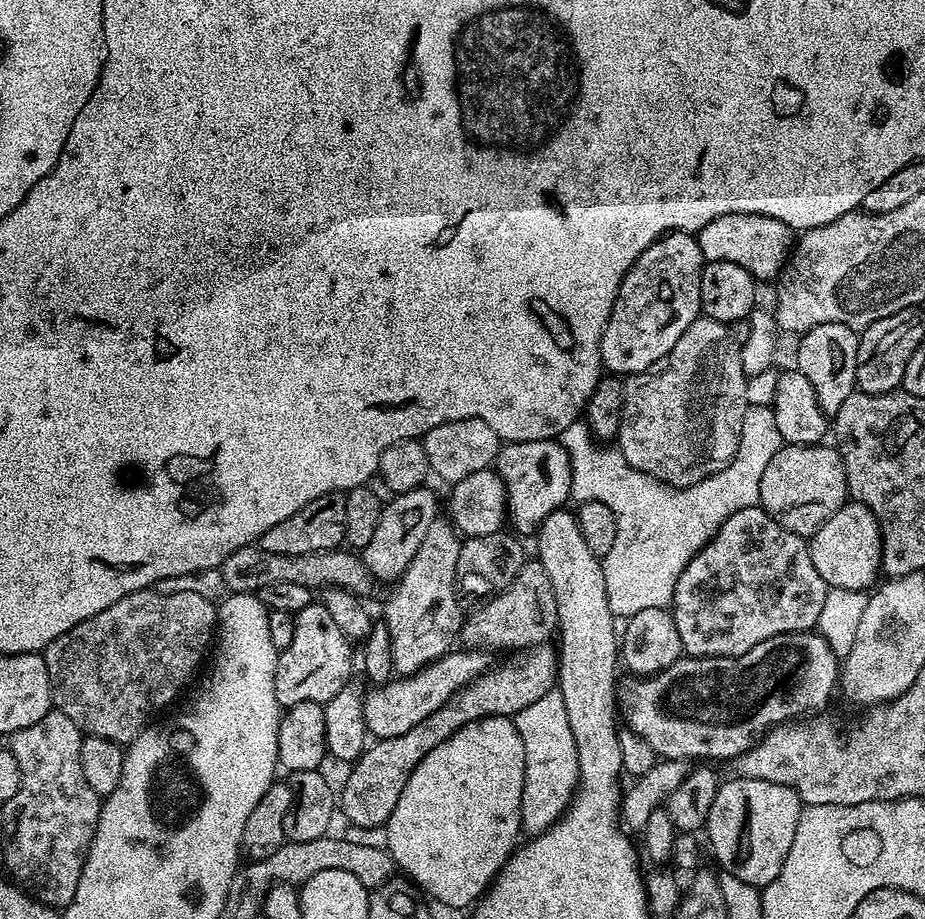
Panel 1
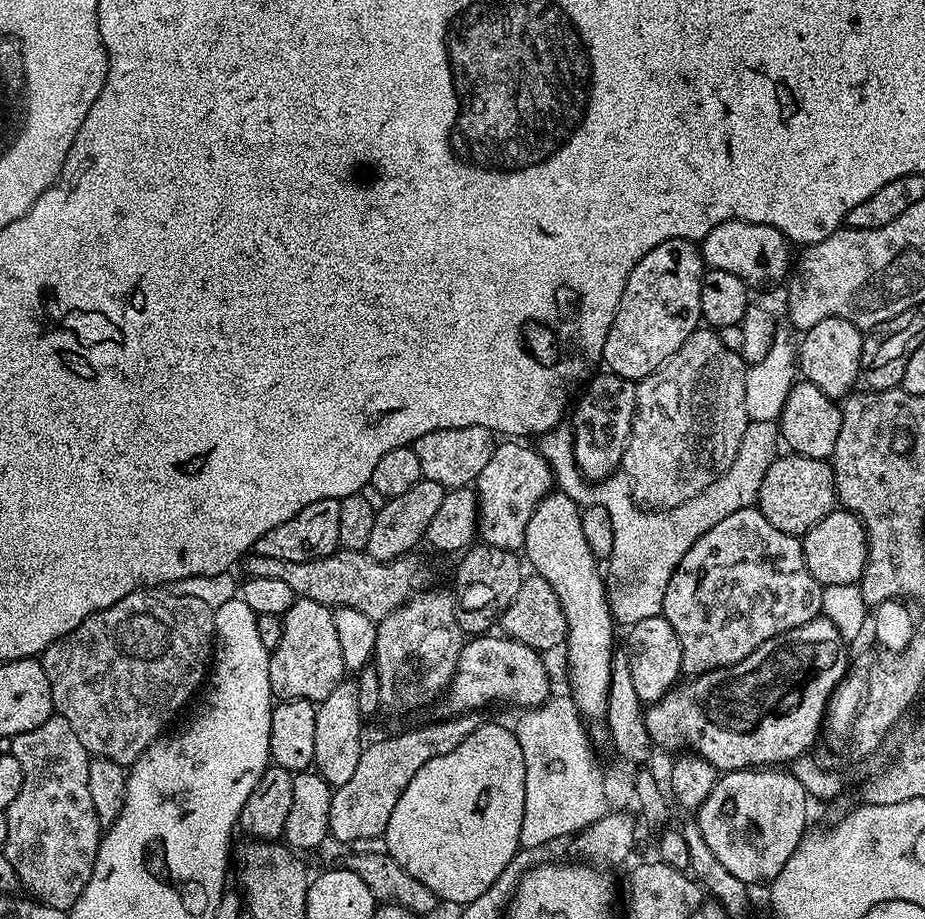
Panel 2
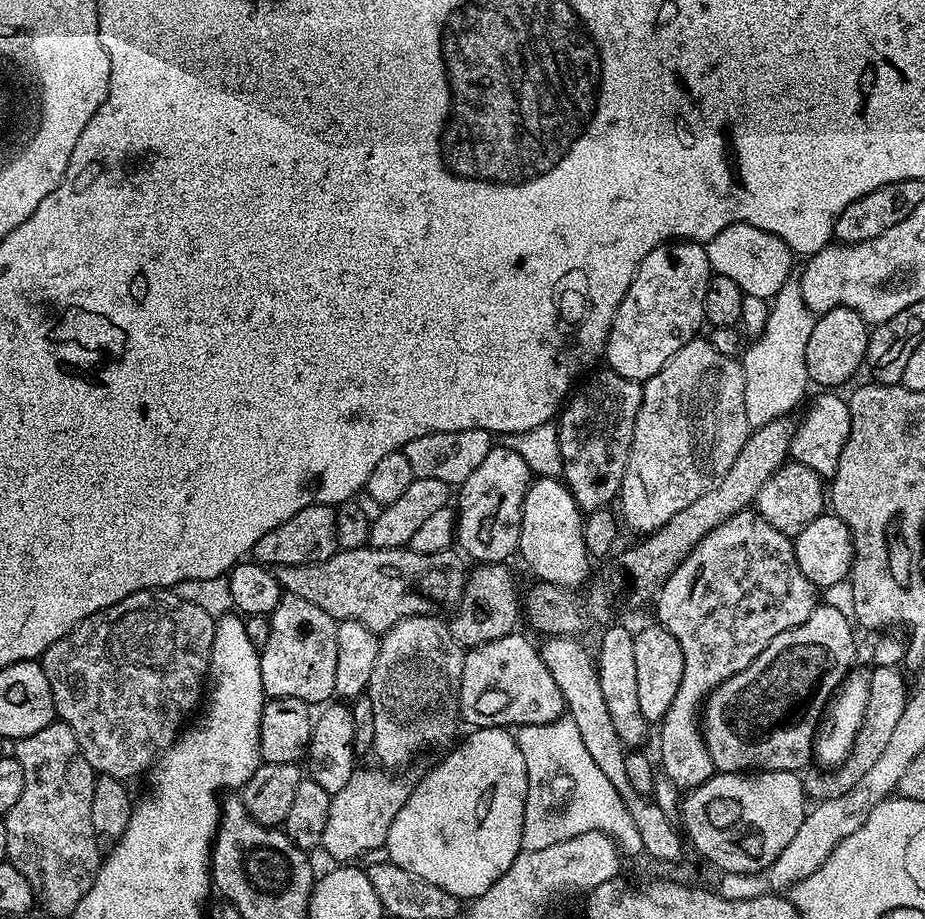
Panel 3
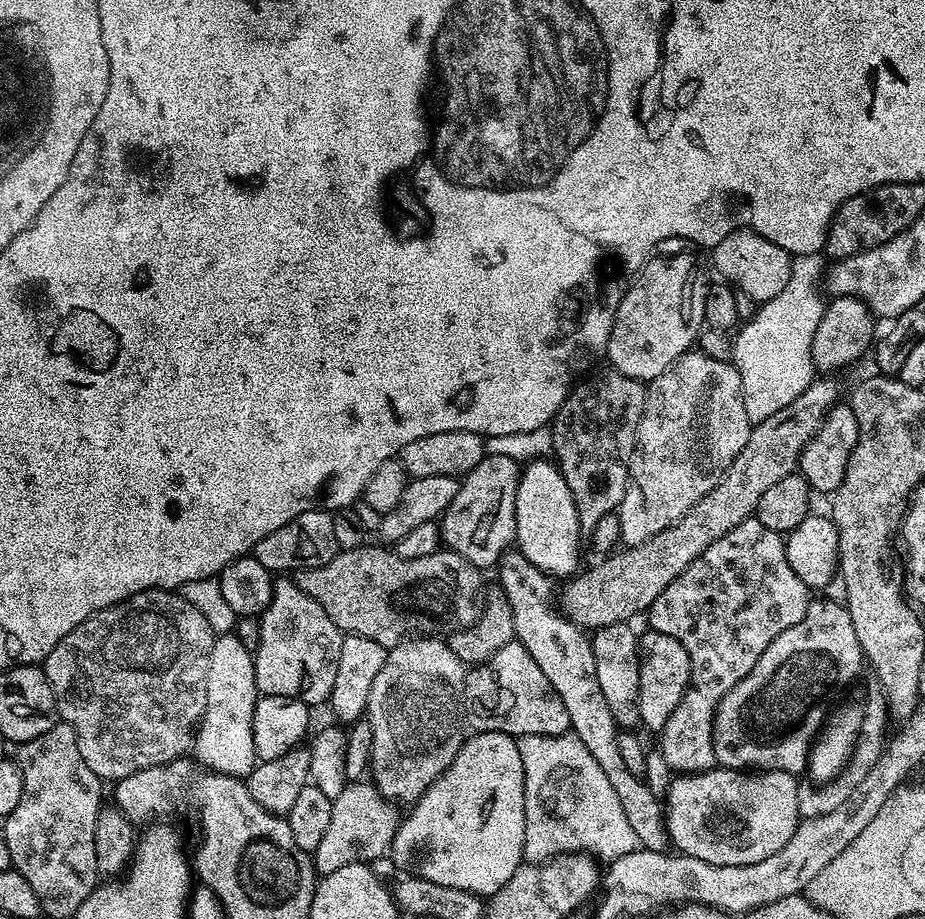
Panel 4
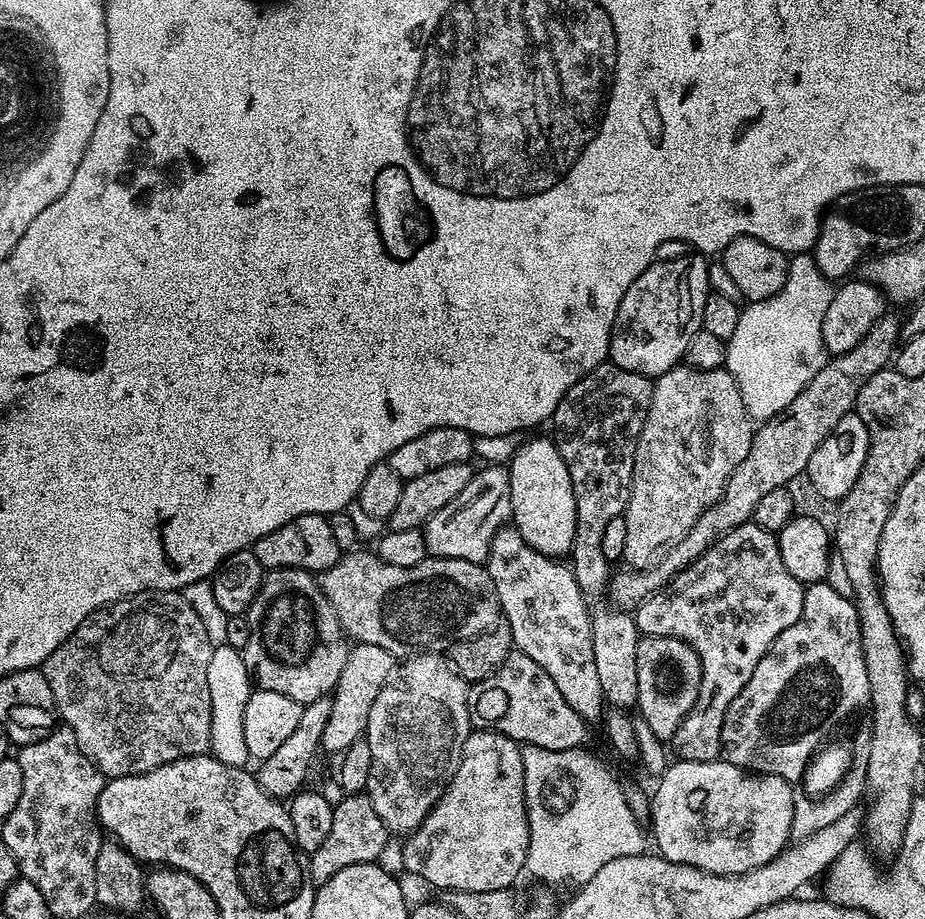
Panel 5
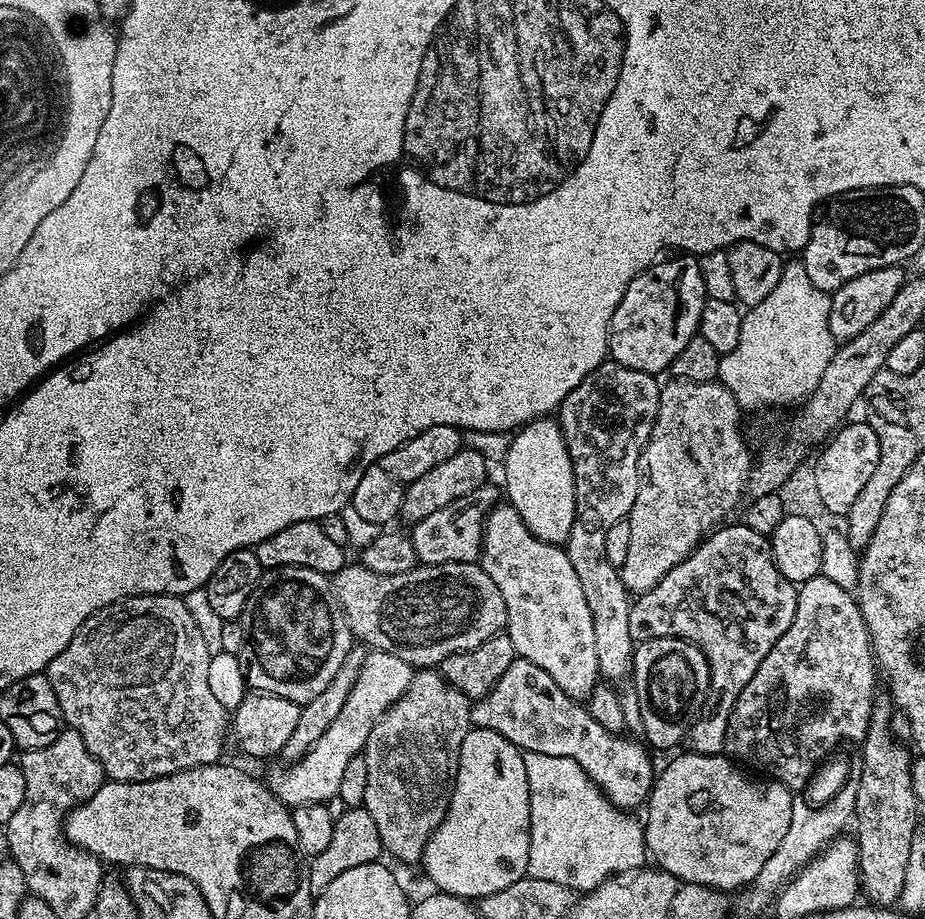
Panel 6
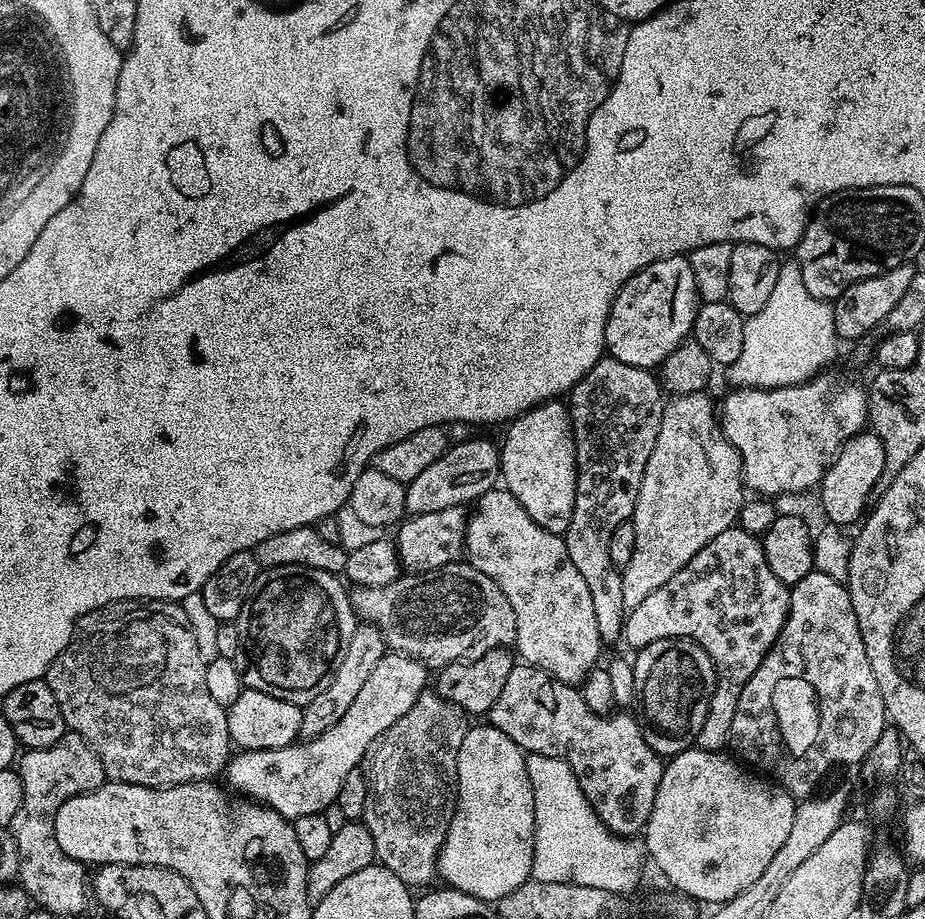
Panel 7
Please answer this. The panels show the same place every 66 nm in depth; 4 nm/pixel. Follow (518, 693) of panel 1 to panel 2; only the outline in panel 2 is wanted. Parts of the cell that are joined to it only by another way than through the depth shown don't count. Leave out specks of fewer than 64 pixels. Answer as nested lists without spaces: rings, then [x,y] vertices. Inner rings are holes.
[[[452,714],[449,717],[449,720],[424,724],[413,732],[400,732],[377,744],[369,743],[363,749],[354,774],[345,785],[337,787],[332,793],[328,831],[333,841],[336,839],[344,844],[352,844],[355,840],[383,837],[390,814],[394,814],[394,806],[398,806],[398,798],[402,798],[402,790],[410,786],[410,778],[414,778],[414,774],[418,774],[418,770],[422,770],[430,758],[450,754],[450,750],[454,750],[454,746],[458,746],[458,742],[472,732],[473,725],[468,724],[467,715]]]

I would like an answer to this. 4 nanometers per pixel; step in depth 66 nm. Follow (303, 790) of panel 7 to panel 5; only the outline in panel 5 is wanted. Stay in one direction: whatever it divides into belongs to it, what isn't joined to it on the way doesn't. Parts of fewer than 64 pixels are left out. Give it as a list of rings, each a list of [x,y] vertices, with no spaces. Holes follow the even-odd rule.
[[[356,644],[349,647],[346,666],[342,666],[342,674],[331,695],[330,722],[326,722],[326,730],[322,734],[320,746],[325,753],[328,751],[343,754],[355,740],[367,733],[370,706],[374,706],[374,700],[393,676],[394,657],[382,650],[382,646]]]

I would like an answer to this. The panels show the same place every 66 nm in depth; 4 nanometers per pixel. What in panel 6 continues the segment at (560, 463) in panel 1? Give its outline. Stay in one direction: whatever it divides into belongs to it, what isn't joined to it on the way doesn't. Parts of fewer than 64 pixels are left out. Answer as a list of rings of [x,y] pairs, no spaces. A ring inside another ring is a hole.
[[[485,482],[478,490],[450,502],[450,506],[442,506],[442,510],[434,510],[434,514],[422,518],[422,522],[411,525],[410,535],[414,542],[414,554],[420,564],[474,564],[480,558],[480,543],[484,541],[484,520],[496,507],[498,497],[492,482]]]

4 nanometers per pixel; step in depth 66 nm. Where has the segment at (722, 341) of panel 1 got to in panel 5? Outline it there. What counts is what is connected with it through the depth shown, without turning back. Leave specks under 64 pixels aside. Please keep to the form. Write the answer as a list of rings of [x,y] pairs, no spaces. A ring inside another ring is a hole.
[[[677,366],[671,368],[669,372],[663,372],[660,376],[655,377],[652,385],[650,406],[646,414],[646,422],[642,426],[642,434],[636,443],[634,474],[632,475],[632,493],[630,494],[623,515],[624,521],[626,522],[626,550],[624,551],[622,560],[623,563],[628,563],[625,565],[627,565],[629,569],[643,570],[649,567],[665,549],[675,544],[677,540],[680,540],[691,530],[694,526],[694,522],[698,522],[698,518],[707,508],[714,506],[720,501],[721,496],[724,495],[724,487],[728,485],[730,474],[734,474],[734,470],[738,470],[742,458],[746,458],[746,454],[750,454],[753,431],[754,424],[748,417],[746,408],[743,405],[742,396],[739,394],[738,386],[725,367],[719,368],[718,370],[698,370],[697,368],[689,368],[687,366]]]

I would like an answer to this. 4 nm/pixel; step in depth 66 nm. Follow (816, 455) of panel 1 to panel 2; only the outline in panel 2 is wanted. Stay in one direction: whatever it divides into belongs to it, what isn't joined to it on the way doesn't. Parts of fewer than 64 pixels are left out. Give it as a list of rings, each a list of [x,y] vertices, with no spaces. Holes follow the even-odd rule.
[[[780,454],[770,470],[766,470],[766,478],[762,478],[758,501],[760,513],[767,518],[770,526],[778,526],[778,530],[789,532],[791,536],[803,537],[818,521],[826,518],[826,514],[834,511],[837,504],[836,476],[828,460]]]

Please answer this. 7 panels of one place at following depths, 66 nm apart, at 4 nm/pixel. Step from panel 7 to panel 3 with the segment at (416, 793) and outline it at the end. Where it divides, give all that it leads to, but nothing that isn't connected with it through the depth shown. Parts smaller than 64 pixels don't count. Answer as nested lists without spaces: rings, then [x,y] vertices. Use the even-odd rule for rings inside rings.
[[[439,615],[431,616],[408,616],[405,620],[399,620],[392,629],[380,636],[380,649],[378,650],[378,662],[374,662],[374,671],[370,673],[367,696],[370,698],[370,706],[374,710],[374,742],[372,752],[381,760],[379,763],[385,769],[404,768],[423,748],[428,748],[431,744],[440,744],[443,740],[448,740],[456,732],[456,724],[460,720],[460,679],[462,678],[462,666],[464,665],[465,649],[454,642],[452,635],[448,633],[448,624],[440,621]]]

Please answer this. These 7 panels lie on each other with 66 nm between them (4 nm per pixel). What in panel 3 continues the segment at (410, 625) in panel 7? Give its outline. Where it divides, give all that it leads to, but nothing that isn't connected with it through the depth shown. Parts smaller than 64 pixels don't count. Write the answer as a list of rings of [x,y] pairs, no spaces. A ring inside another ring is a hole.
[[[365,546],[358,549],[338,550],[330,558],[302,566],[275,566],[274,571],[281,589],[289,596],[306,598],[314,602],[318,610],[326,610],[332,619],[357,620],[372,632],[383,634],[392,629],[399,620],[408,616],[431,616],[439,608],[455,609],[464,596],[464,584],[468,581],[465,561],[455,551],[438,554],[418,554],[413,548],[374,548]]]

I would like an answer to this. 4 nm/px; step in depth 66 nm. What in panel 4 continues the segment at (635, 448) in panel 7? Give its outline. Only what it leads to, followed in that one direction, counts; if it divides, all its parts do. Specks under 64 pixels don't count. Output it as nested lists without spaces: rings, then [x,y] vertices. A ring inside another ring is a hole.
[[[604,366],[601,372],[595,372],[581,379],[569,391],[550,425],[554,460],[560,469],[562,478],[566,478],[566,486],[570,486],[570,494],[578,510],[580,535],[584,538],[591,537],[594,526],[598,526],[598,522],[606,518],[608,512],[616,512],[619,509],[622,498],[626,494],[630,483],[628,461],[632,459],[632,451],[636,445],[636,431],[644,409],[646,391],[641,381],[622,374],[617,368]],[[631,623],[611,624],[595,629],[590,639],[594,650],[594,666],[598,673],[598,686],[614,714],[617,729],[636,730],[640,723],[640,650],[638,632]]]

